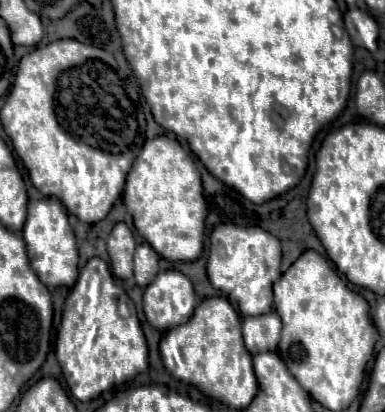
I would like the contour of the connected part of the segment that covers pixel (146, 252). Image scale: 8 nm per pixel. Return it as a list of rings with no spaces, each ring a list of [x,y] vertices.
[[[144,242],[136,248],[134,278],[140,288],[146,288],[154,280],[154,276],[158,274],[158,260],[160,260],[160,256],[152,250],[152,246],[148,242]]]

